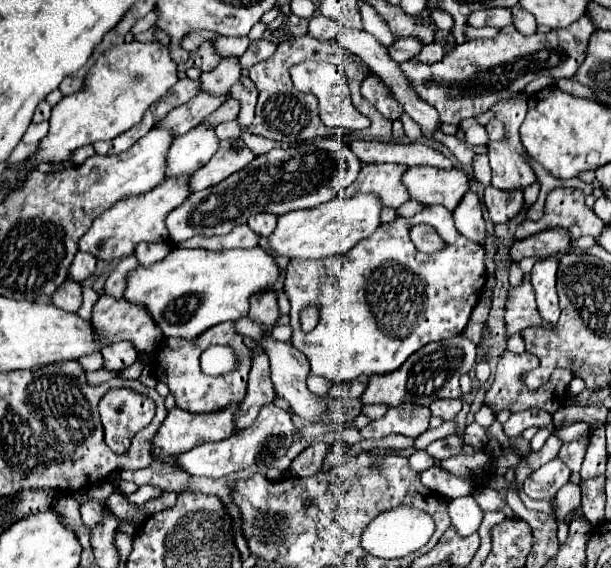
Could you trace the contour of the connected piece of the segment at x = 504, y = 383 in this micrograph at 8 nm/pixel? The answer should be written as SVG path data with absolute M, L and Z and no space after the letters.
M510 350L504 352L504 356L500 358L498 362L498 370L496 370L496 380L492 384L492 388L486 392L486 406L490 406L494 412L498 410L504 410L508 408L510 412L520 412L520 410L526 410L526 408L542 408L542 410L548 410L550 414L554 414L562 402L564 402L564 396L566 396L566 388L572 380L572 374L570 370L564 370L564 368L556 368L548 380L548 386L546 390L528 390L524 386L524 380L522 375L531 371L539 366L539 359L536 358L530 352L525 351L521 355L512 354Z

